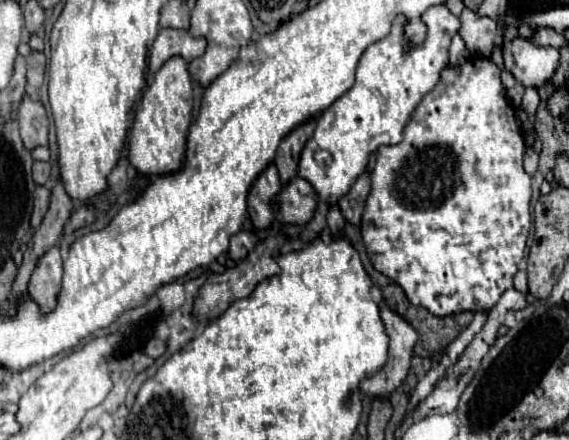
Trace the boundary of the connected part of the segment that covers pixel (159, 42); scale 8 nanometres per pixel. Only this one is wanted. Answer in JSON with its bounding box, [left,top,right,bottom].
[150,29,206,75]

